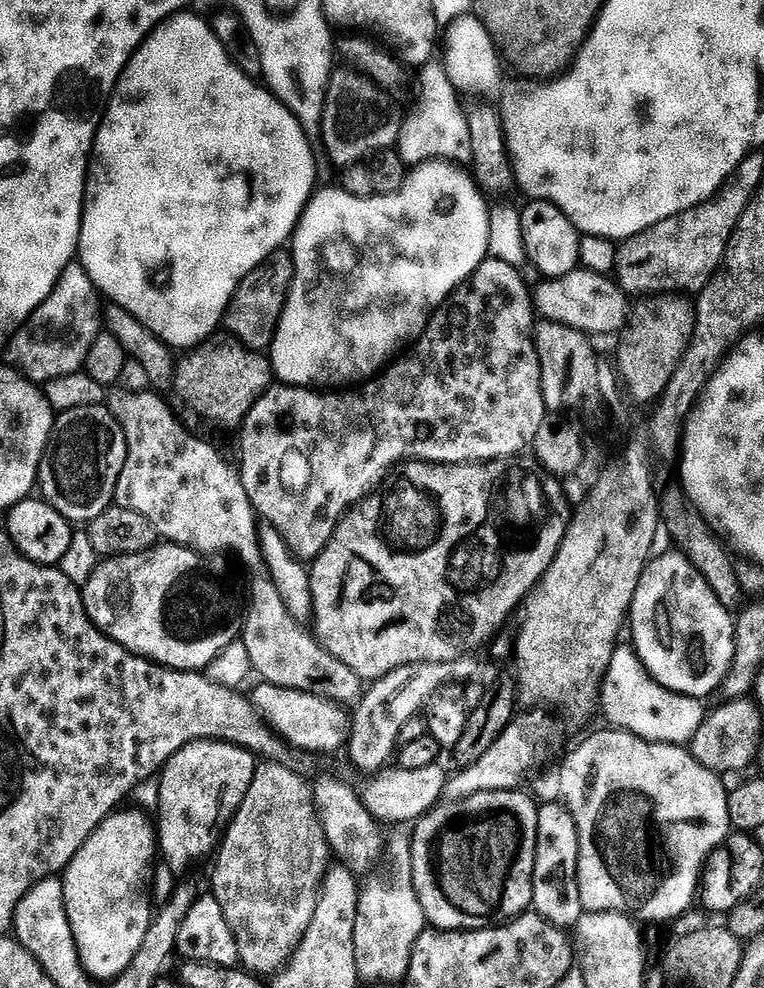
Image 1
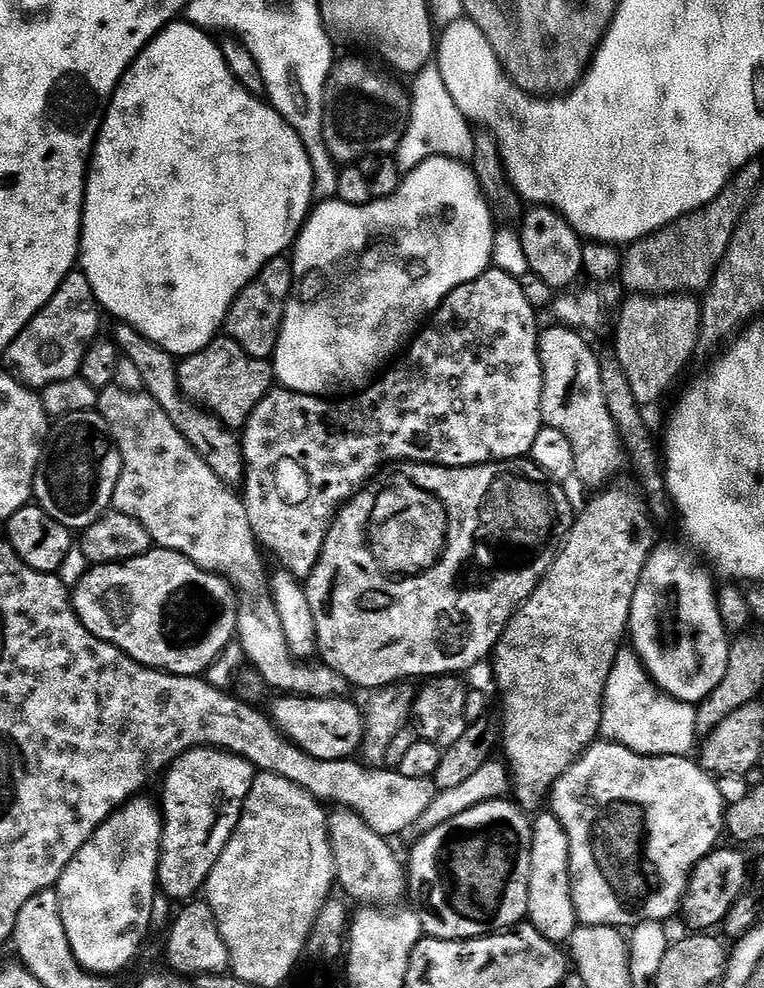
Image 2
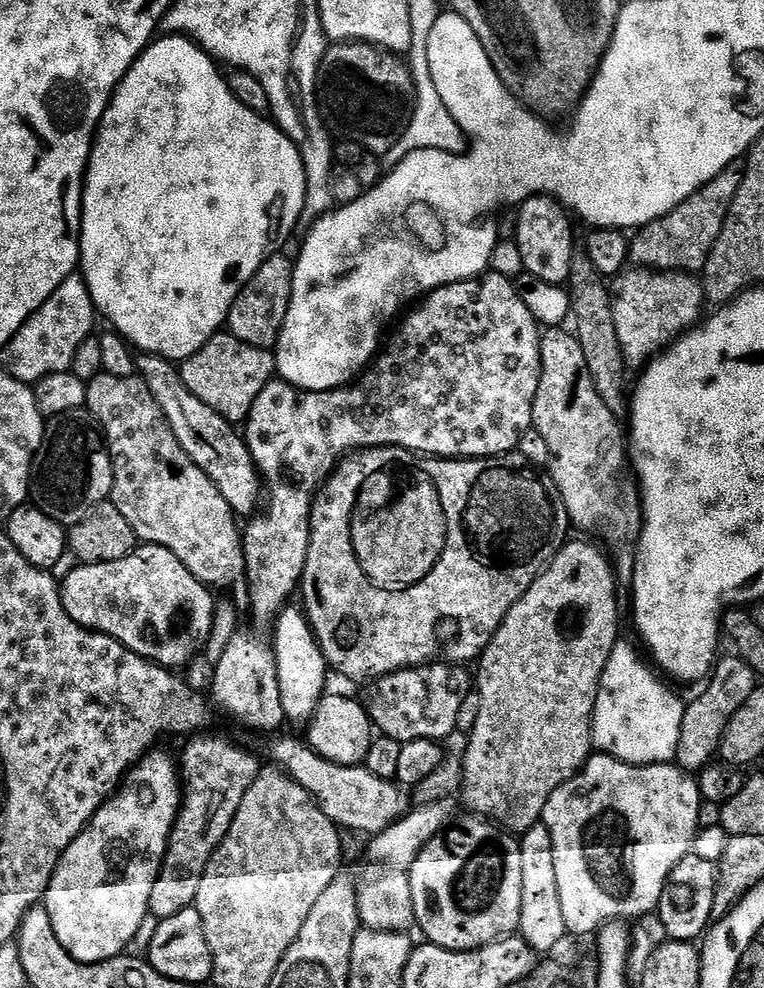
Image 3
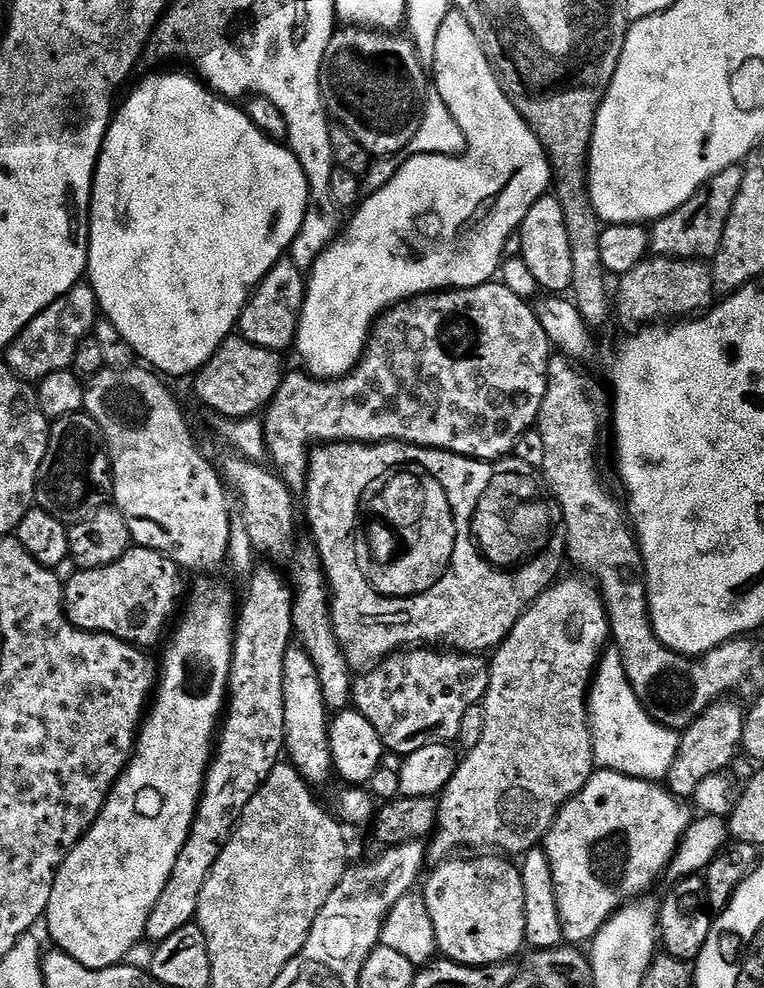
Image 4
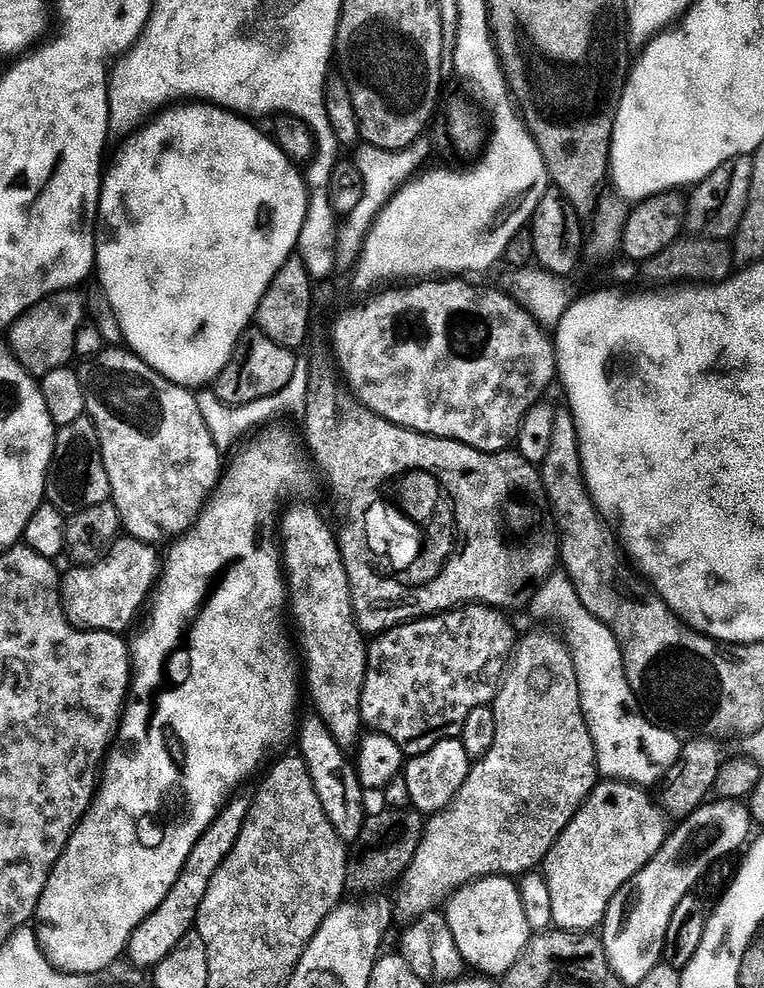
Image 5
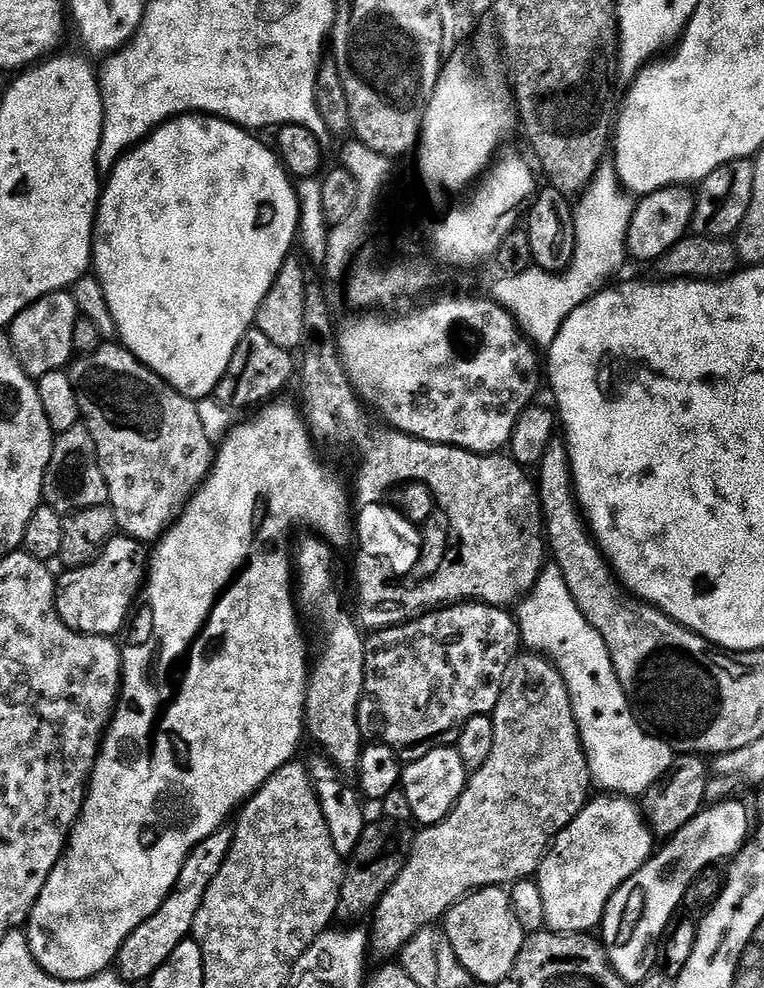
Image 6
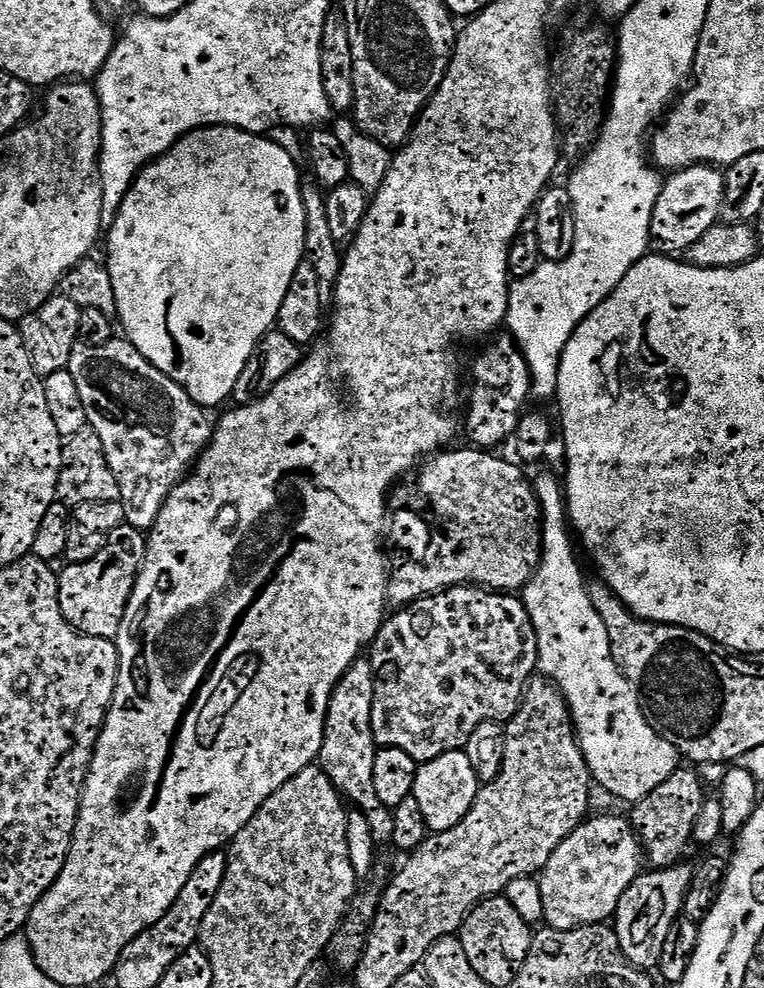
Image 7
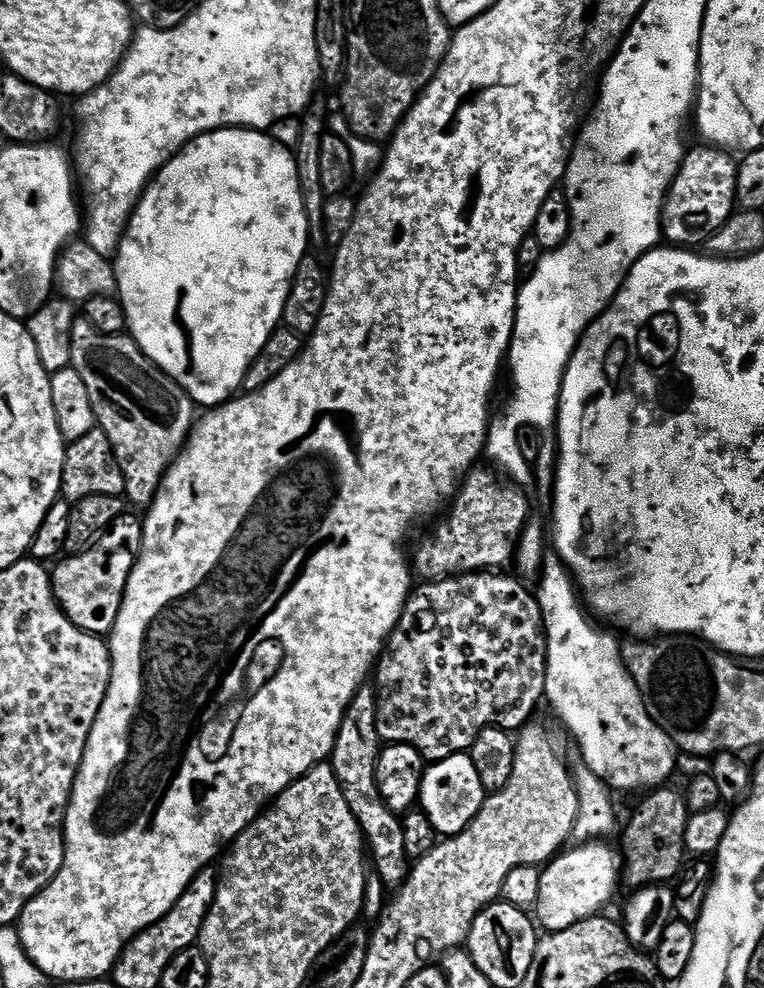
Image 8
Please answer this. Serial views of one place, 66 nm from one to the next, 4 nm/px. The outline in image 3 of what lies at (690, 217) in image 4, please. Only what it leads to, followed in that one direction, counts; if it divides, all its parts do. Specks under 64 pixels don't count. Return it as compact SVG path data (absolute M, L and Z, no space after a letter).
M735 167L727 168L691 198L682 201L673 212L667 212L661 220L655 220L654 223L639 229L630 240L631 263L665 272L699 273L708 263L712 248L720 236L720 231L724 229L730 206L740 189L742 176L736 171Z

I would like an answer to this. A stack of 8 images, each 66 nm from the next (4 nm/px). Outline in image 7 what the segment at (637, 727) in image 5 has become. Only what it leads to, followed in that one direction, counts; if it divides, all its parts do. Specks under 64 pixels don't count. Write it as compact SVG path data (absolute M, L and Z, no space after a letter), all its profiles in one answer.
M540 472L534 476L534 487L541 518L540 564L536 573L524 585L522 599L538 638L538 668L547 679L559 687L568 704L572 727L576 729L576 741L580 743L593 781L597 785L601 784L610 795L617 796L620 800L628 800L627 802L635 802L646 798L650 790L662 786L662 782L666 782L666 778L676 772L678 764L677 761L672 761L672 756L677 755L677 750L665 736L655 732L650 726L643 710L640 709L638 694L614 662L606 622L598 618L598 610L594 610L590 602L589 585L584 584L584 572L576 561L575 550L572 549L574 536L570 531L568 501L561 477L556 477L552 472Z

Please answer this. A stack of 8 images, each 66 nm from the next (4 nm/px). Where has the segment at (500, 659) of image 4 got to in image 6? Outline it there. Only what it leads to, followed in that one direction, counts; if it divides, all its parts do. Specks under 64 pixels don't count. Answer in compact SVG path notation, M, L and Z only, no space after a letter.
M532 654L528 661L520 668L520 673L516 677L513 675L507 681L506 687L500 694L500 701L496 711L491 713L491 719L494 726L493 752L490 758L481 768L473 771L468 777L468 784L465 786L464 793L456 807L448 816L442 818L436 824L429 824L421 827L420 833L416 836L416 845L413 846L412 852L407 853L404 861L402 874L386 890L386 894L376 905L374 919L370 932L370 944L373 949L376 948L384 956L400 954L407 947L408 943L419 934L423 928L431 928L437 922L443 921L450 909L456 905L459 900L463 900L472 892L479 888L494 888L497 886L508 886L518 880L526 880L535 877L540 871L540 864L544 861L544 853L548 851L550 842L560 835L562 829L573 820L577 814L583 810L585 804L590 799L588 787L593 787L592 771L588 769L588 754L584 750L584 743L580 740L580 727L576 721L574 706L572 705L572 694L568 689L568 683L564 681L563 671L551 659L545 658L540 654Z

